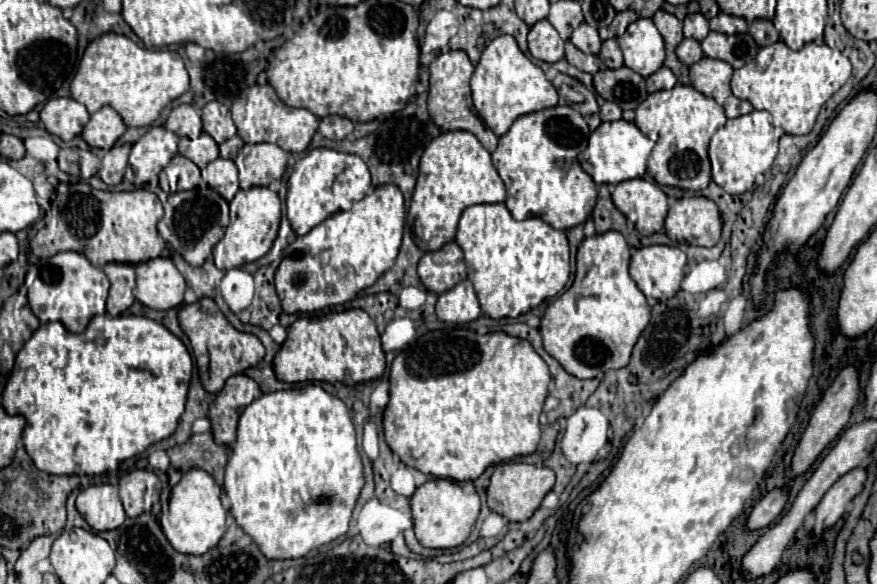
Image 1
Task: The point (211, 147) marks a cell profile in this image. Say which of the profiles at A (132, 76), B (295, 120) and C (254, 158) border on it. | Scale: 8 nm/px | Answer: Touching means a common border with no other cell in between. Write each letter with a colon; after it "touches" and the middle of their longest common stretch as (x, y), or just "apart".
A: apart
B: apart
C: apart

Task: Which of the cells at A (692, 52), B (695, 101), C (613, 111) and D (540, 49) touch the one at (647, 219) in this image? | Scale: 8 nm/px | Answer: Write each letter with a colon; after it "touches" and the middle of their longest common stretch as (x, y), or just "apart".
A: apart
B: touches (653, 181)
C: apart
D: apart

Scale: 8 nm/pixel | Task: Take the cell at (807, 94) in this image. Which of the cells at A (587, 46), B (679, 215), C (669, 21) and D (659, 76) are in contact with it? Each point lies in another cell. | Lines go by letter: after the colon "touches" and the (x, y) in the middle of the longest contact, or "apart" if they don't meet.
A: apart
B: apart
C: apart
D: apart

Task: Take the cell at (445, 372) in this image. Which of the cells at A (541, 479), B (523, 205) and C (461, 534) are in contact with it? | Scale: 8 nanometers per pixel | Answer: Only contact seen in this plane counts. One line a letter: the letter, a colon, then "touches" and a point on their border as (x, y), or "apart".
A: touches (507, 460)
B: apart
C: touches (449, 479)

